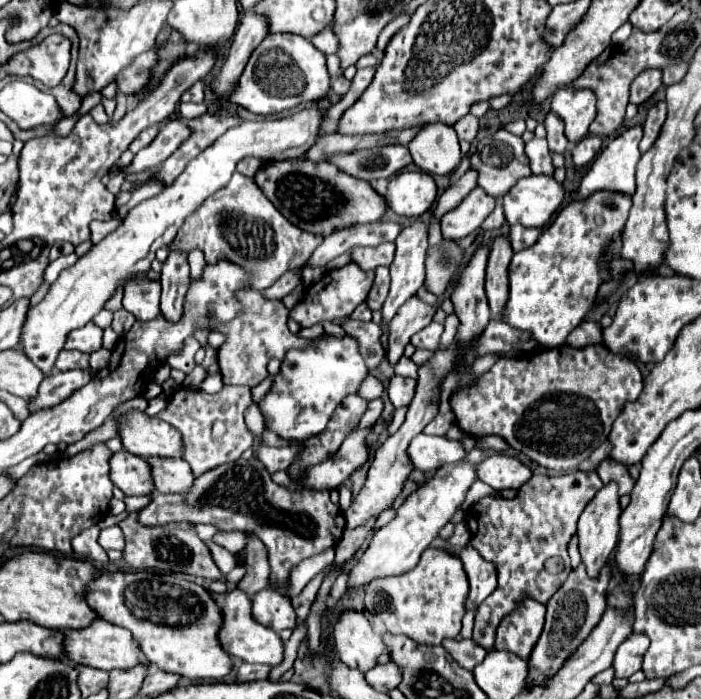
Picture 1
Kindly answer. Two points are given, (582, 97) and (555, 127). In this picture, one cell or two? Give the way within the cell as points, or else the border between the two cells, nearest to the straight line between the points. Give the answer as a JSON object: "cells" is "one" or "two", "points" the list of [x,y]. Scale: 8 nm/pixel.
{"cells":"two","points":[[551,111],[557,114],[559,118],[563,119],[563,122],[565,123],[565,134],[569,139],[570,145]]}

